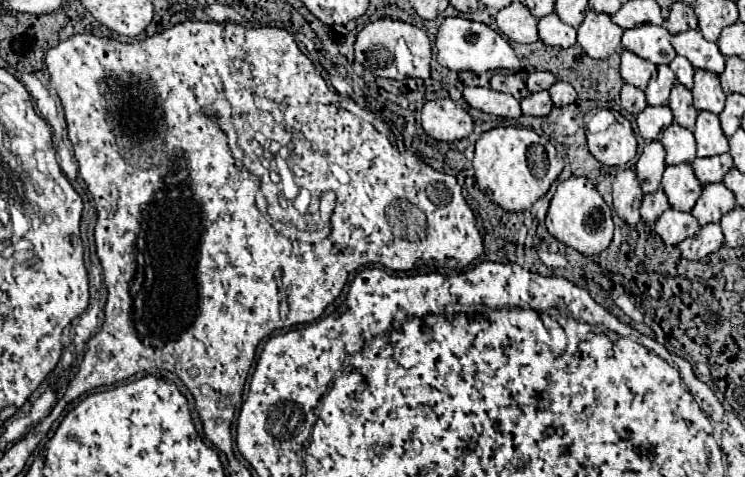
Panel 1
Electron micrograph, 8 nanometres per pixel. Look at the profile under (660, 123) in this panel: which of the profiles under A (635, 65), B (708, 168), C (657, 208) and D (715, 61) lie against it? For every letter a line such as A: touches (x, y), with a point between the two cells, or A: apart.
A: apart
B: apart
C: apart
D: apart

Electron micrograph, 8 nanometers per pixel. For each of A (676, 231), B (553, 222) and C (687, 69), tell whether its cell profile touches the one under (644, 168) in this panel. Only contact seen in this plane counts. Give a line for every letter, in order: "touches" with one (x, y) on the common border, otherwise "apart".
A: apart
B: apart
C: apart

